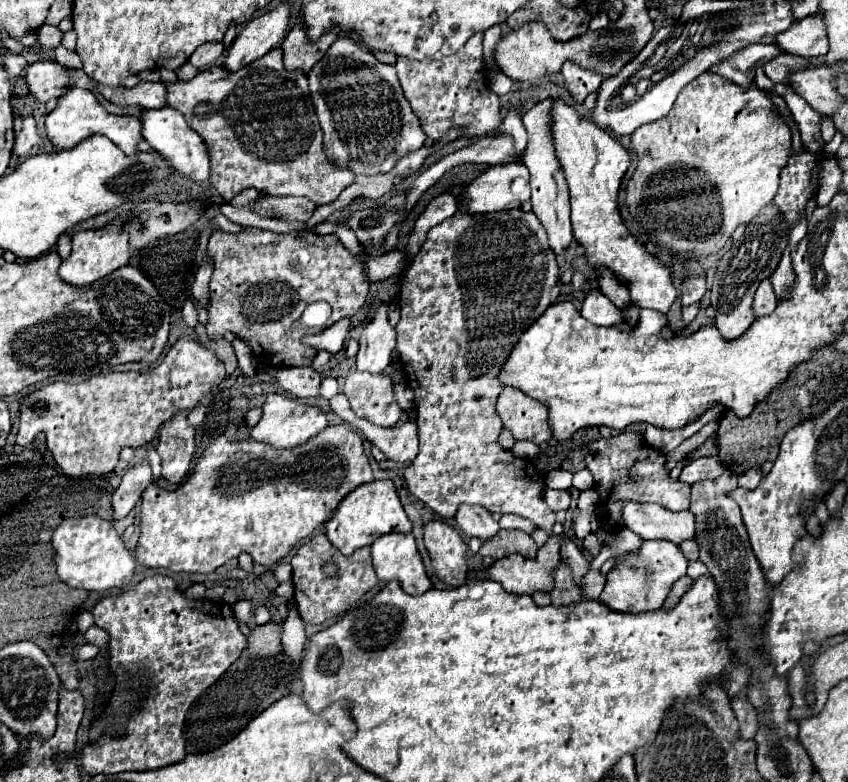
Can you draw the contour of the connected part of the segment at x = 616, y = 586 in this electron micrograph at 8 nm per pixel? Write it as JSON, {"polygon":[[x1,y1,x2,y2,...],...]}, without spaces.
{"polygon":[[643,540,643,544,637,550,617,554,613,558,615,566,607,574,607,582,599,600,617,612,637,614,661,608,673,582,685,576,687,572,687,558,683,556,681,548,667,540]]}

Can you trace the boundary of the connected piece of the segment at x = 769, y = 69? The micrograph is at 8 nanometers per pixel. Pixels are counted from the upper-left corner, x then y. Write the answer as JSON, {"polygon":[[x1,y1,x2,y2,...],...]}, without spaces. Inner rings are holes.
{"polygon":[[783,54,783,56,777,56,773,60,769,60,763,70,767,74,767,78,775,84,779,82,785,82,789,76,791,76,791,68,797,68,797,66,809,66,811,62,817,64,817,66,827,66,827,62,823,60,825,56,819,56,819,58,803,58,803,56,791,56,791,54]]}

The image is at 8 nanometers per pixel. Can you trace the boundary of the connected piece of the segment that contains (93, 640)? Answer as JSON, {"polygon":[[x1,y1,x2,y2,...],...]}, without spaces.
{"polygon":[[96,625,91,626,84,634,88,643,98,646,100,649,106,648,109,642,109,635]]}

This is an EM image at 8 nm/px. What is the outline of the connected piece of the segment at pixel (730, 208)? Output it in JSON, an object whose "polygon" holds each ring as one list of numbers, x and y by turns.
{"polygon":[[705,72,681,90,667,118,663,118,659,122,645,124,631,134,631,150,637,154,637,160,639,160,631,180,627,184,627,190,625,190,631,220,641,224,641,234,649,236,651,242,655,244,655,248,669,250,673,278,685,280,687,278,685,276,685,262,701,260,701,258,707,258,711,254,717,254,725,246,725,242,731,238,733,230,739,224,749,224,759,214,759,210,763,206,771,204,771,200,777,192,777,186,779,186,779,170,787,162,787,156,789,156,789,150,791,150,791,130,789,130,789,124,773,110,773,102,769,100,769,96,763,94,759,88,751,88,751,90,745,92,735,82,725,80,725,78,721,78,719,74,713,74,713,72]]}

